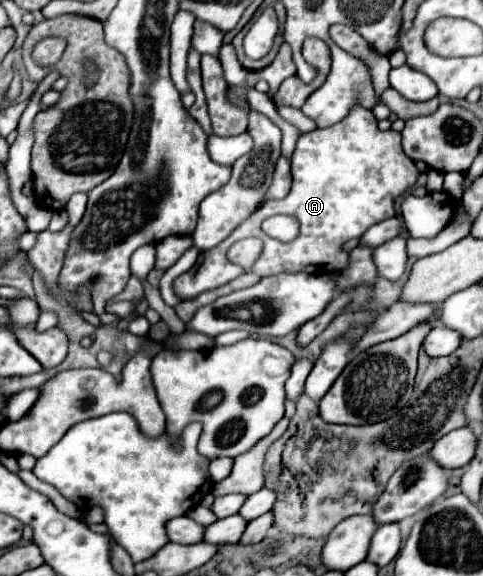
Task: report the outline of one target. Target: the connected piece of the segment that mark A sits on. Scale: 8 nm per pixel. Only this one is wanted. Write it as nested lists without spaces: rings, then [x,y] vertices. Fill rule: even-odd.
[[[355,107],[355,109],[351,109],[351,113],[343,121],[339,121],[339,125],[331,125],[327,129],[315,129],[315,131],[305,133],[305,135],[299,137],[297,147],[293,151],[291,175],[293,175],[293,187],[291,187],[291,191],[285,199],[267,201],[249,221],[241,223],[225,241],[221,241],[217,247],[213,247],[209,251],[201,251],[195,265],[187,273],[183,273],[175,279],[173,287],[175,287],[175,293],[181,299],[195,299],[199,293],[221,287],[221,285],[233,281],[235,277],[239,277],[243,273],[243,269],[239,265],[227,261],[225,253],[235,241],[245,239],[245,237],[259,237],[265,243],[261,257],[255,261],[255,265],[251,269],[259,277],[277,275],[277,273],[297,273],[297,271],[309,271],[309,273],[315,273],[315,271],[329,271],[329,273],[343,271],[349,265],[349,253],[343,251],[343,245],[353,237],[361,237],[371,225],[393,217],[395,215],[395,199],[401,197],[409,187],[415,185],[415,181],[419,177],[419,171],[417,171],[415,163],[403,153],[401,135],[397,131],[391,131],[391,129],[389,131],[379,131],[375,115],[369,109]],[[273,215],[291,215],[291,217],[295,217],[299,221],[297,239],[293,239],[289,243],[283,243],[283,241],[277,241],[277,239],[265,235],[261,231],[261,221],[267,219],[267,217],[273,217]]]

